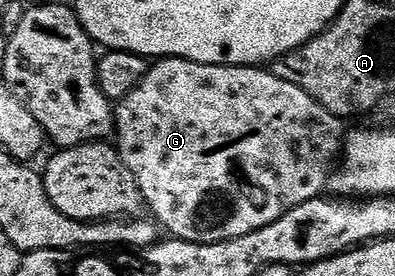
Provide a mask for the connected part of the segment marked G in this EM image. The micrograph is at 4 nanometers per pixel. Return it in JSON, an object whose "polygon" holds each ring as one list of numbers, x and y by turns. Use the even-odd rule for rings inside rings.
{"polygon":[[164,59,152,67,138,88,134,88,124,100,118,101,115,108,114,135,119,135,117,156,122,167,135,180,143,203,156,216,154,219,160,225,168,228,170,235,177,240,184,240,190,244,220,244,236,240,242,236,253,234,273,222,277,222,286,212,291,212,297,206,316,199,322,188,326,189,329,177,333,172,333,165,340,151,340,141,335,141,335,128,332,117,315,101,301,86,293,86,293,82,285,82,285,78,277,78,274,71,263,66,248,66,246,68,232,68,222,64,195,64,192,60]]}

